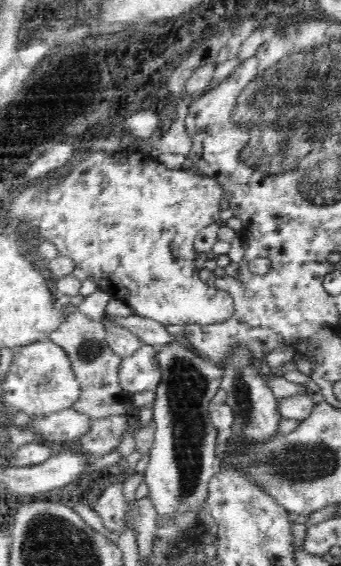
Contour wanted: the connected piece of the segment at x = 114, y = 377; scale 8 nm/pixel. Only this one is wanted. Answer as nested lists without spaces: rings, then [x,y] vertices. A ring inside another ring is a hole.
[[[71,309],[67,316],[66,322],[50,333],[48,339],[67,352],[81,384],[81,396],[72,407],[94,419],[133,414],[133,393],[123,390],[120,386],[119,372],[123,358],[115,355],[106,342],[105,326],[99,320],[87,319],[74,309]]]

